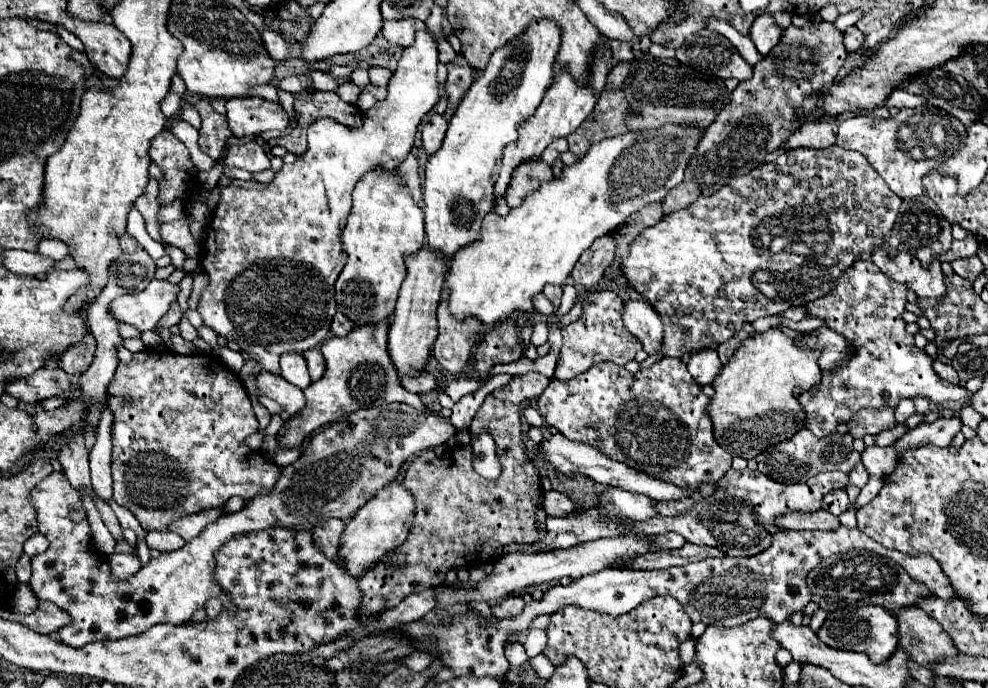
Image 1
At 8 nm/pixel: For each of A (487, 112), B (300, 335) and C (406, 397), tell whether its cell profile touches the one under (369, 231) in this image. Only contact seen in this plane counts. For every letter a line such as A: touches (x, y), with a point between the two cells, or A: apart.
A: touches (423, 223)
B: touches (344, 226)
C: touches (372, 324)

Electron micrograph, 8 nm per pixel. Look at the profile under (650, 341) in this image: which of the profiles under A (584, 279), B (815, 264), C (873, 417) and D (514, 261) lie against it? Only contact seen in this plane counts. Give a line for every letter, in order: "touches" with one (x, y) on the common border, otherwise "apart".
A: apart
B: touches (662, 325)
C: apart
D: apart

